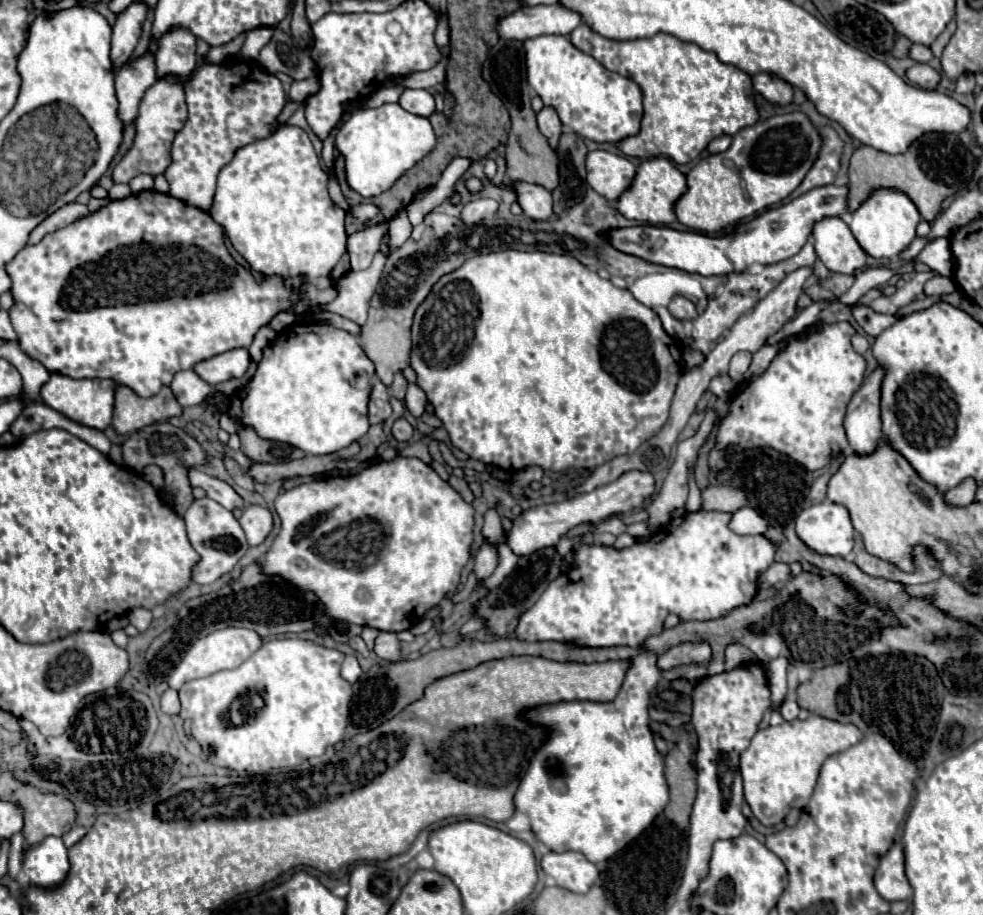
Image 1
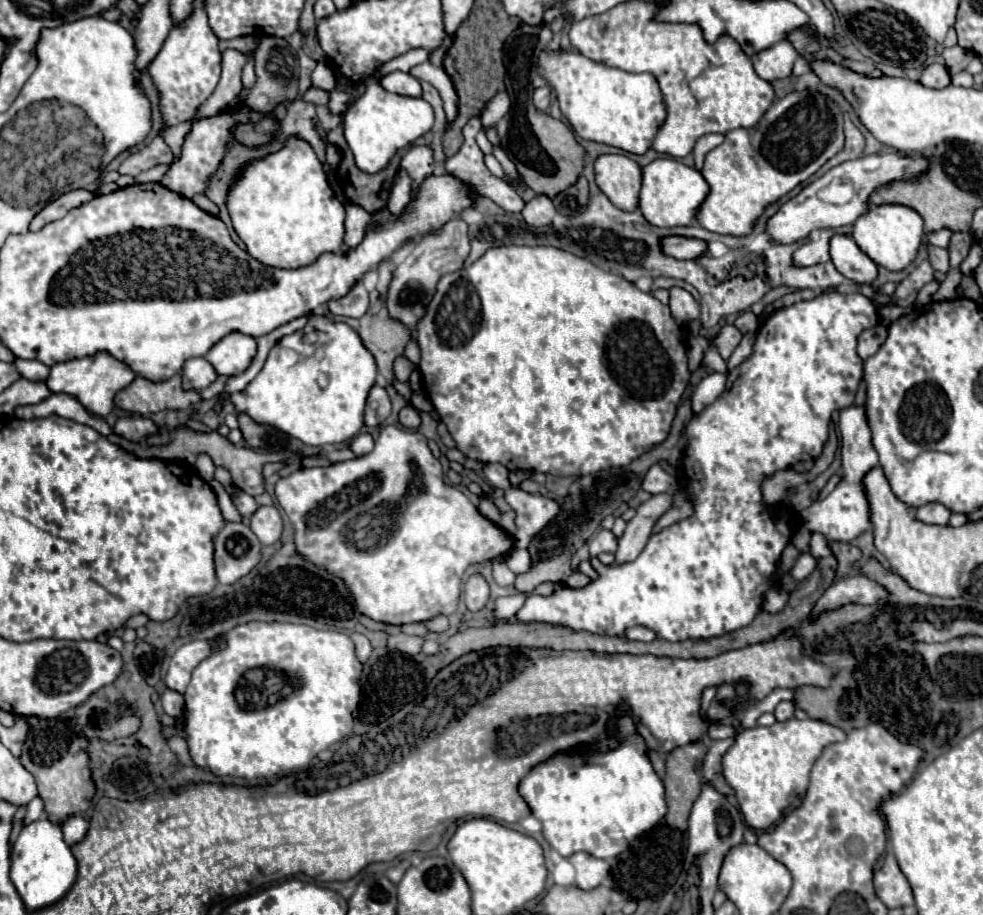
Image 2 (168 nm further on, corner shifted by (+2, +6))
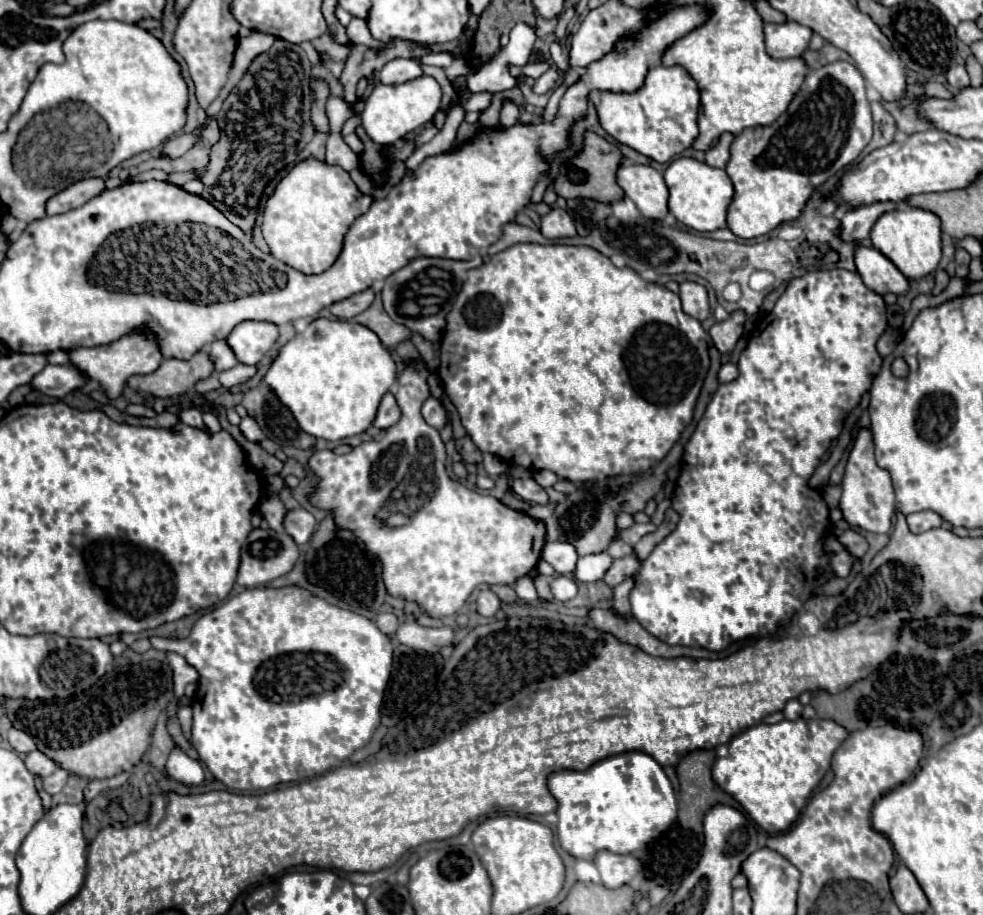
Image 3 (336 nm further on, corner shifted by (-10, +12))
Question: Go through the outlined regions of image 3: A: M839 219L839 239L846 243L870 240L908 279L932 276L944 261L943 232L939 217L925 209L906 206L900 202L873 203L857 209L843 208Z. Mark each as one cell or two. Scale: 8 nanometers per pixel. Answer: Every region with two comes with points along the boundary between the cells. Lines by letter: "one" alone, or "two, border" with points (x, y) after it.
A: two, border (901, 203), (898, 207), (886, 210), (873, 223), (869, 232), (870, 239)

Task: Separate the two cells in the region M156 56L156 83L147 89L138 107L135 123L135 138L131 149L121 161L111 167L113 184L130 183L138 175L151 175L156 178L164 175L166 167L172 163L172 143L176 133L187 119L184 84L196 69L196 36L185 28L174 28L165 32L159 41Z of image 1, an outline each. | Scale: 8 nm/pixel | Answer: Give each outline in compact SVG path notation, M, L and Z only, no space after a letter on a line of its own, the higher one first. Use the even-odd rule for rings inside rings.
M185 28L165 32L156 56L156 80L174 77L186 84L196 69L196 36Z
M165 77L156 80L153 86L147 89L138 107L138 117L135 123L135 138L131 149L125 153L121 161L111 167L113 184L130 183L138 175L151 175L156 178L164 175L166 167L172 163L172 143L176 133L183 127L187 119L184 84L174 77Z

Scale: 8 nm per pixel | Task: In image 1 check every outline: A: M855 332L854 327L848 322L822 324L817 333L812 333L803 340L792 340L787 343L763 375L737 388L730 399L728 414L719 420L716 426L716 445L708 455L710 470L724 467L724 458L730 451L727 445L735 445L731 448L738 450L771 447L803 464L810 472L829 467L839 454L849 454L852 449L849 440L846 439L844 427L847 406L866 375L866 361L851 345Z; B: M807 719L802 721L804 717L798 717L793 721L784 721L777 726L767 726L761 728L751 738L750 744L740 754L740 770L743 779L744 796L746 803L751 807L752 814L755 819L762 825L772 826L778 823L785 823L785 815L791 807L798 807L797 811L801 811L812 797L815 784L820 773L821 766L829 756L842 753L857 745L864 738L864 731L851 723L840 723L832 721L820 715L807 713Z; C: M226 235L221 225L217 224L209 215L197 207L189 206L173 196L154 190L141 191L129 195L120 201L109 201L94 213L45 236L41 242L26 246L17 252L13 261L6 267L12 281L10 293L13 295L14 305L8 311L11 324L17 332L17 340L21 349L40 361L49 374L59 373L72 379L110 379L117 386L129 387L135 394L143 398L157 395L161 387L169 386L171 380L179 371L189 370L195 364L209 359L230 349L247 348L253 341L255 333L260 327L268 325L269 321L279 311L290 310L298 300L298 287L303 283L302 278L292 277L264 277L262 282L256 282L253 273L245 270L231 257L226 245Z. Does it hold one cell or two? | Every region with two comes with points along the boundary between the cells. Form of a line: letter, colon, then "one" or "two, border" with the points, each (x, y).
A: one
B: one
C: one

